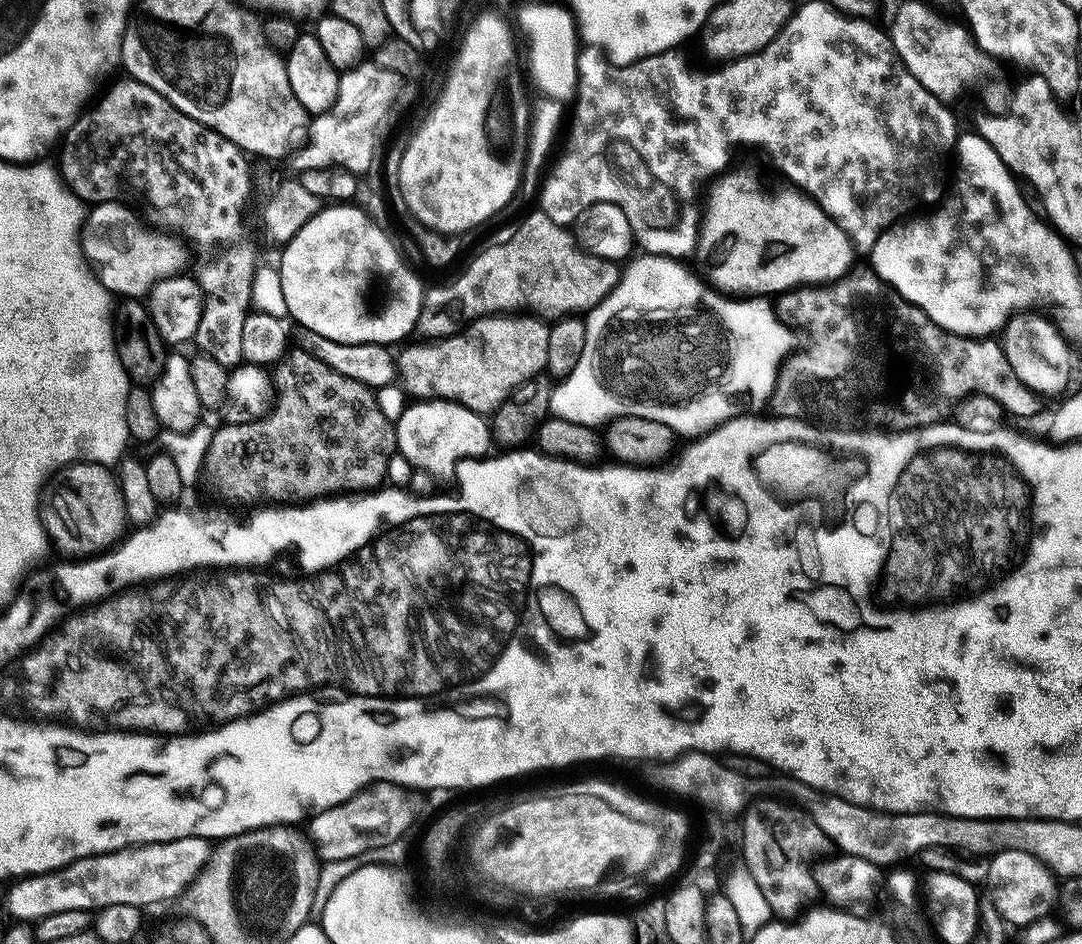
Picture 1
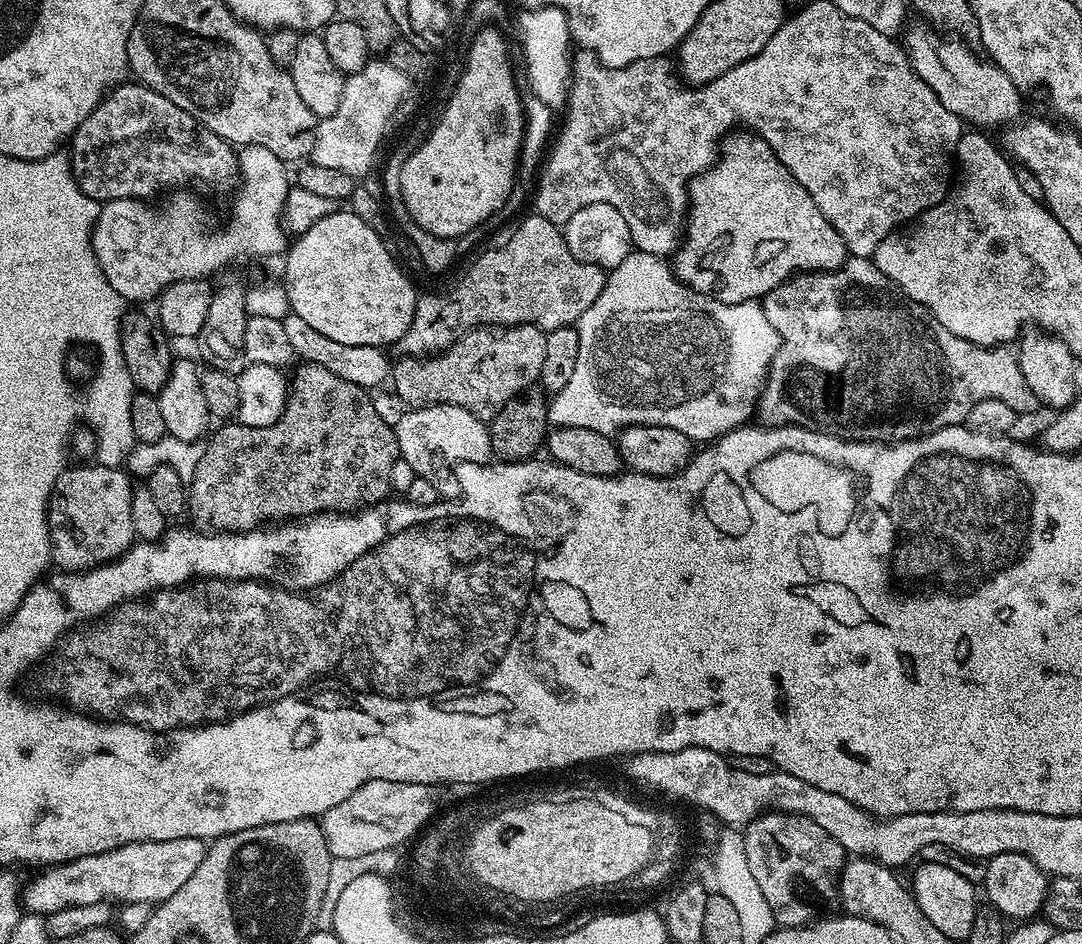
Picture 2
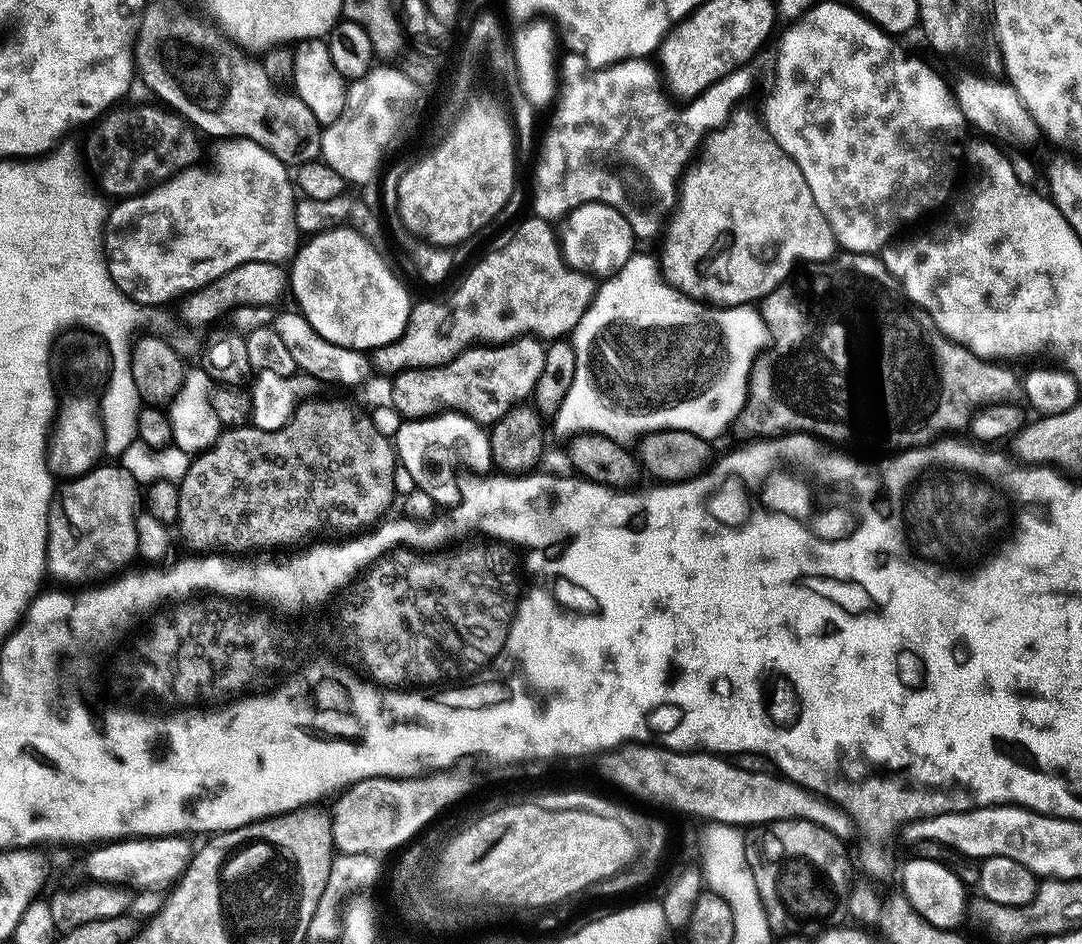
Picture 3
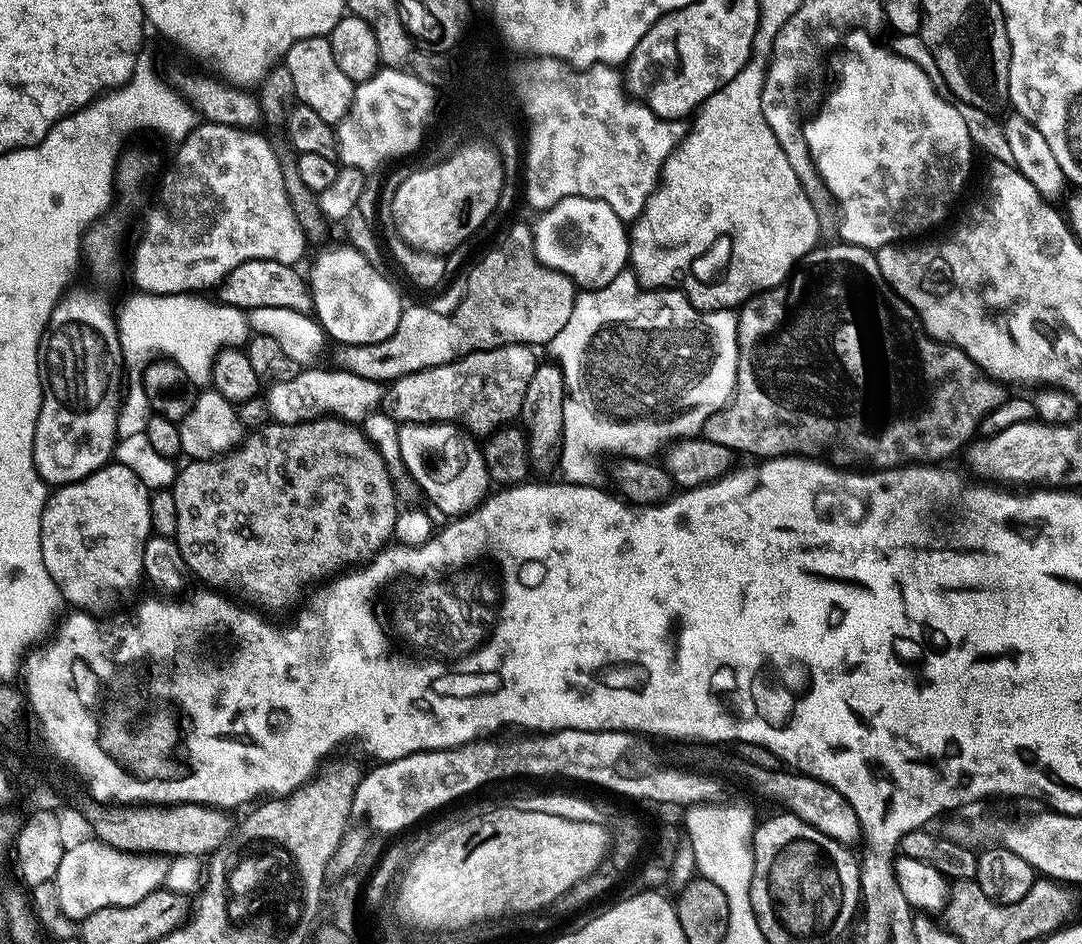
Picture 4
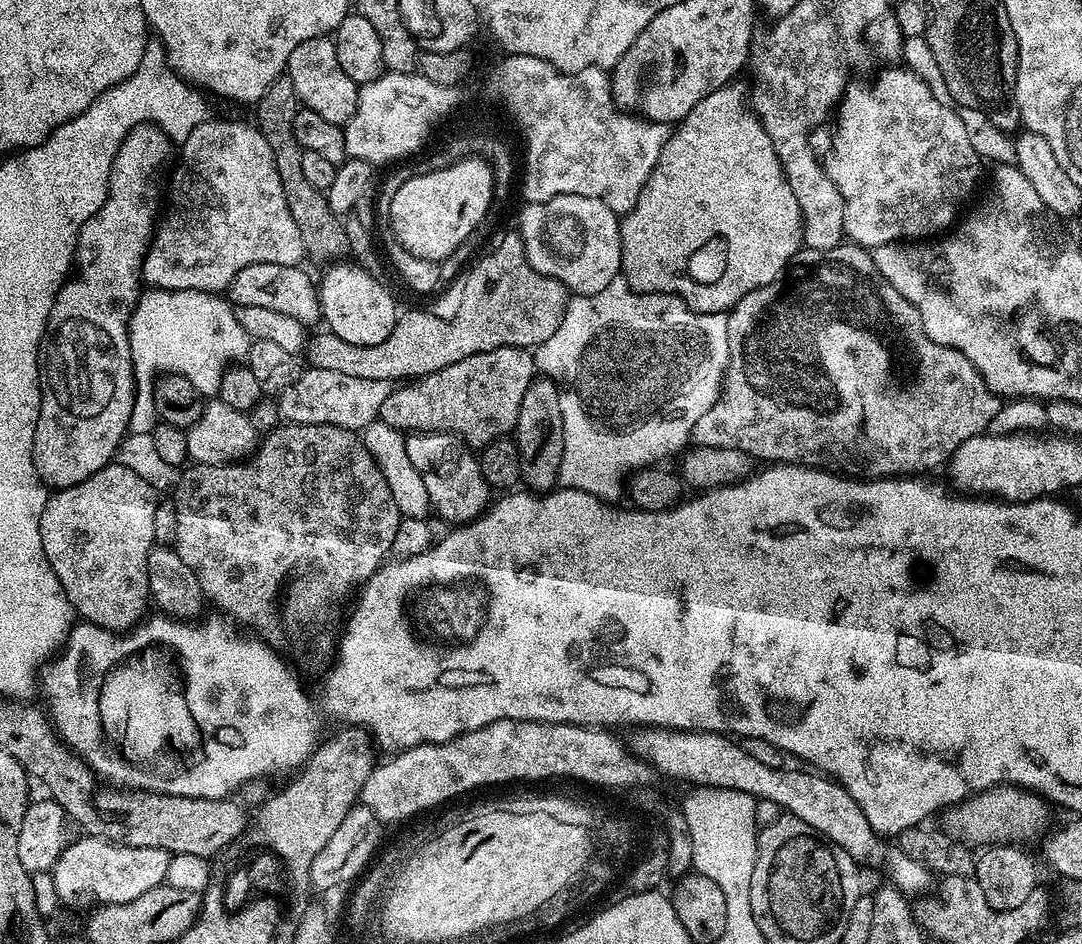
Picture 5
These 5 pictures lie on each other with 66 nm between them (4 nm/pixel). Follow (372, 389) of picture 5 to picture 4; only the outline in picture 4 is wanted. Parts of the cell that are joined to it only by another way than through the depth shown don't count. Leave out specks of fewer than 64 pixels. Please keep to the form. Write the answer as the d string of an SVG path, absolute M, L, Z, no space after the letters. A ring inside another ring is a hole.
M310 366L301 369L301 372L289 381L271 383L267 387L264 399L269 417L275 423L294 425L300 421L328 415L352 423L361 423L369 412L379 407L383 399L383 387L379 381L361 378L341 368L334 368L332 371L324 367Z

